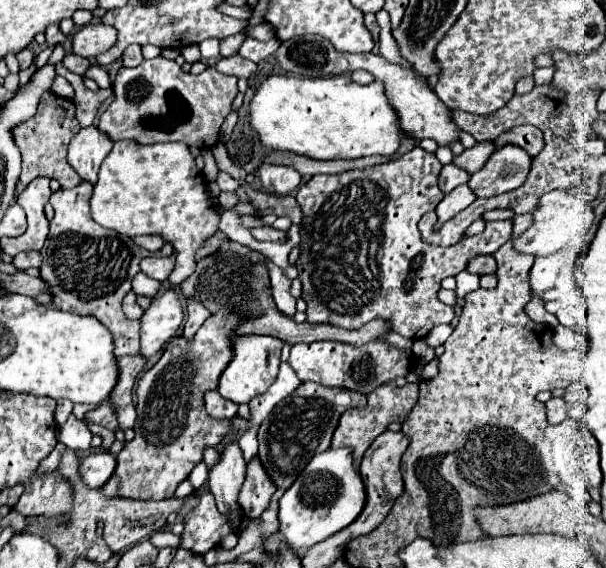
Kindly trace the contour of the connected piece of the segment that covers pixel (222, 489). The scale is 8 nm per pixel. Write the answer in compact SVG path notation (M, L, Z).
M228 443L222 451L220 463L208 473L208 485L216 499L216 505L222 515L228 517L232 533L240 535L248 523L248 517L238 505L238 493L242 489L246 475L246 461L240 453L238 443Z

